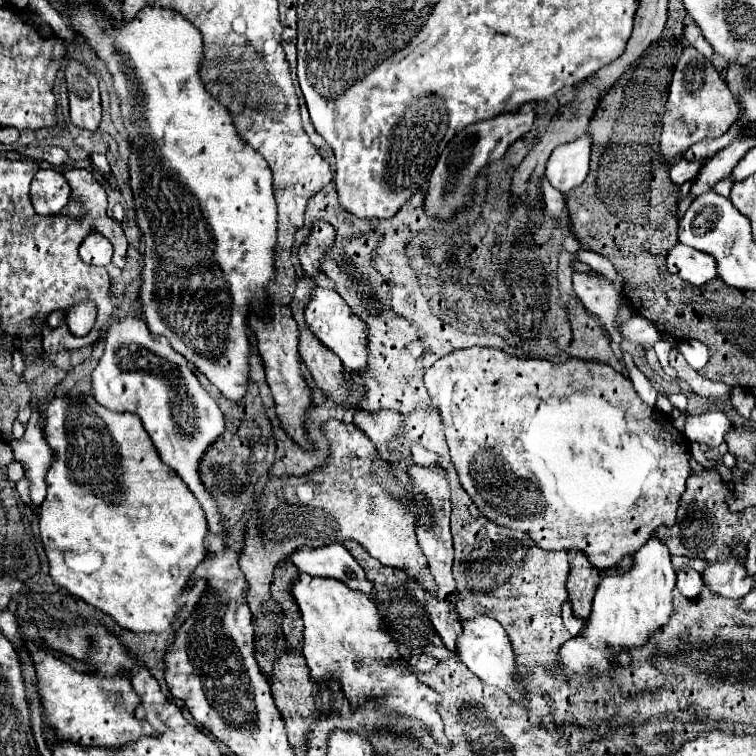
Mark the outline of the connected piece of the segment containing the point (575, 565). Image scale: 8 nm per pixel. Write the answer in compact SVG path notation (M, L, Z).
M577 552L573 554L571 570L569 570L569 578L567 578L567 592L569 592L571 610L577 618L585 620L589 616L593 594L595 594L599 582L603 580L603 576L609 576L609 572L611 570L593 570L593 566L589 566L585 554L577 554Z

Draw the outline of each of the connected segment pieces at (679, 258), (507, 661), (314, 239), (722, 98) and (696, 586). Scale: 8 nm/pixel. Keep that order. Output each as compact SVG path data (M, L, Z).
M685 244L673 246L667 252L665 264L667 264L669 274L673 274L689 284L695 284L695 286L703 286L705 282L717 278L713 258L709 258L709 254L701 254L699 250L693 250L691 246L685 246Z
M479 616L475 620L461 620L463 624L463 634L457 640L457 656L459 660L475 674L479 676L485 684L497 686L503 690L511 702L525 706L525 696L529 696L529 686L523 684L517 676L517 662L515 662L515 650L511 646L511 640L503 626L495 622L493 618Z
M317 222L311 230L311 236L307 238L307 242L299 248L297 256L299 262L305 270L305 274L309 278L317 278L317 274L321 272L321 262L323 262L323 254L325 250L333 244L335 240L335 230L333 226L329 226L327 222Z
M693 46L683 50L675 66L665 108L659 150L667 162L677 156L679 146L691 146L703 138L719 138L739 118L739 104L727 84L721 80L721 74L713 68L711 60L701 56L701 52L697 52Z
M685 568L685 570L677 572L677 590L685 598L697 598L699 592L701 592L701 588L703 588L701 574L695 572L693 568Z

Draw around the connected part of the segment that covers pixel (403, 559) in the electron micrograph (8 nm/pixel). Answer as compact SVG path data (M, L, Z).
M327 420L323 432L331 444L331 462L307 476L269 480L257 512L247 526L245 550L239 566L249 582L249 606L255 624L255 658L261 672L271 678L277 656L287 650L283 632L281 606L271 596L271 582L275 566L289 556L297 546L325 546L331 542L355 540L383 566L407 572L427 594L437 594L437 584L427 568L421 546L417 544L417 524L431 524L427 498L415 492L411 476L399 464L383 460L367 438L367 434L353 422Z

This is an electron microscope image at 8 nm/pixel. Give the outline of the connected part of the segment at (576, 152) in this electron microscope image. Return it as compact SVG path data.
M587 134L555 148L545 170L549 184L563 194L583 184L589 172L589 154L591 138Z

